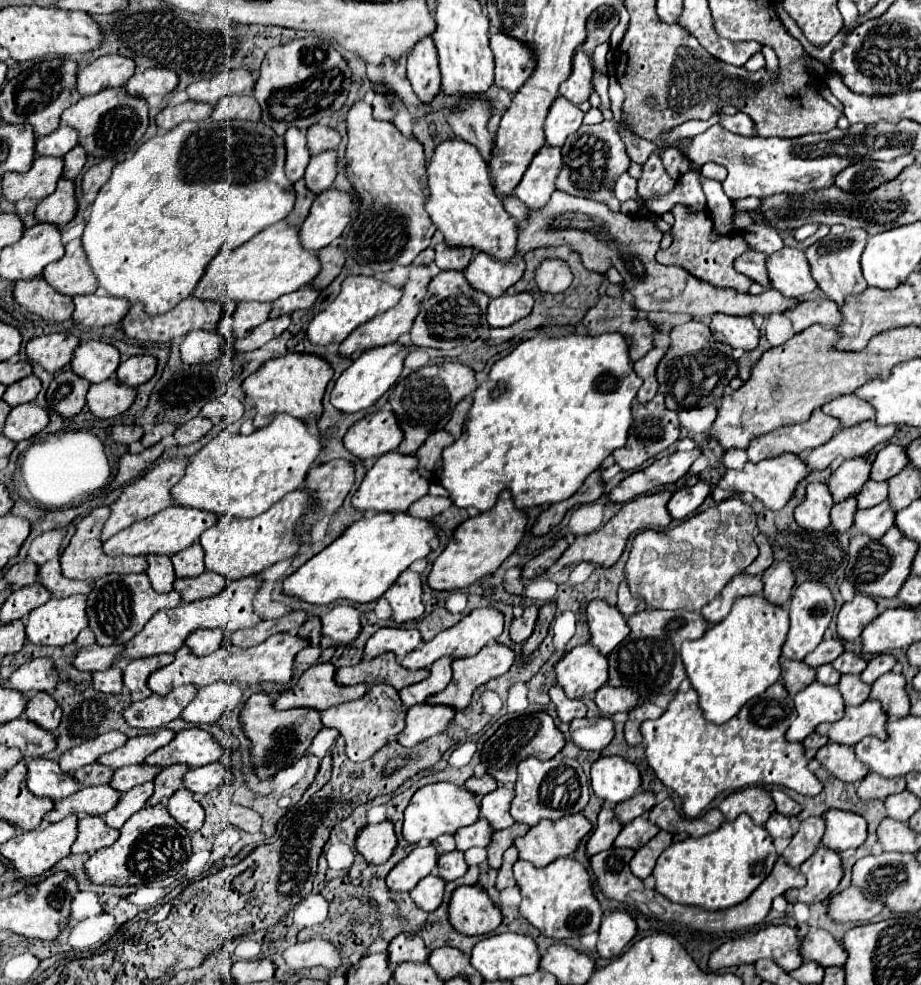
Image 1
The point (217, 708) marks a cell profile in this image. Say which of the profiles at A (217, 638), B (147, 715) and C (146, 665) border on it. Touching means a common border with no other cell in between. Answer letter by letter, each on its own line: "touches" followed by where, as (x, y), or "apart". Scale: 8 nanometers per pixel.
A: apart
B: touches (189, 702)
C: apart

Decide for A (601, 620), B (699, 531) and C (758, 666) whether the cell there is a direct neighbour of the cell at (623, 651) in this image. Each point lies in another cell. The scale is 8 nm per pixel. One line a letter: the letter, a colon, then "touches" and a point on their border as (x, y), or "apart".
A: touches (624, 639)
B: touches (674, 609)
C: touches (680, 650)

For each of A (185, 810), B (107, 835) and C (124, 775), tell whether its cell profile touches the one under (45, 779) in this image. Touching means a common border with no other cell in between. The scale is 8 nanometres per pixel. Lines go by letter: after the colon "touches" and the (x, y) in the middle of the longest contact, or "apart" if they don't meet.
A: apart
B: apart
C: apart

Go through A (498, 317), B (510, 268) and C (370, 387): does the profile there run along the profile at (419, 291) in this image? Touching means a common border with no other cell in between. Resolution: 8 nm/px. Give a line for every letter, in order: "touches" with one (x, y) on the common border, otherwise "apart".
A: apart
B: apart
C: touches (373, 348)

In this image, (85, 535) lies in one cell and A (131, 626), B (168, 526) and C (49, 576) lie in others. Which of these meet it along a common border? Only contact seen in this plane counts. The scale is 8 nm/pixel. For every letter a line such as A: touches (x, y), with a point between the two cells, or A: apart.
A: touches (118, 573)
B: touches (119, 555)
C: touches (68, 577)

